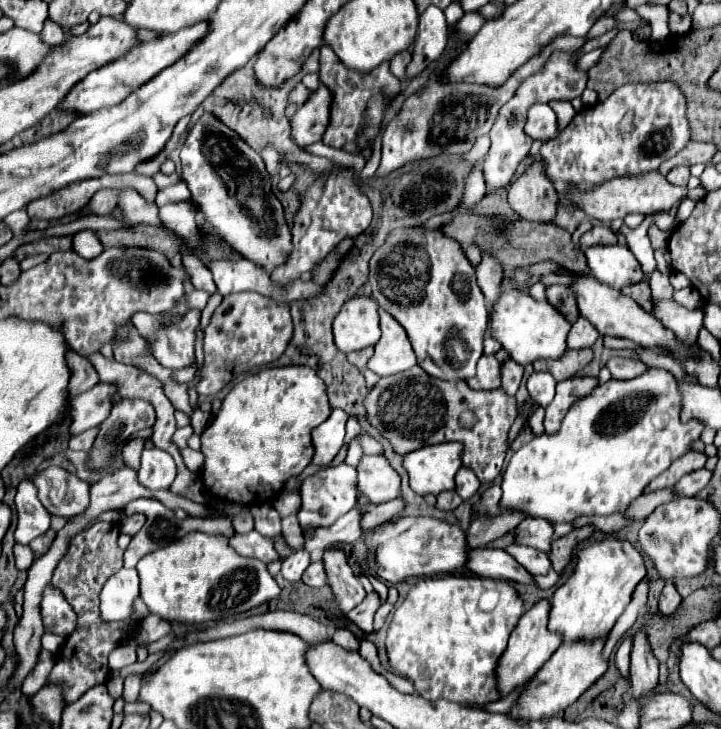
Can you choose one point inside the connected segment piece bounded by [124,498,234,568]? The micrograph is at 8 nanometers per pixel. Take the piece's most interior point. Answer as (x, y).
(162, 527)

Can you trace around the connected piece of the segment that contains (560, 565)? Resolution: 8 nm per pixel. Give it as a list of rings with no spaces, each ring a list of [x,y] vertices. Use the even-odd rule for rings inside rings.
[[[582,526],[582,528],[576,528],[574,532],[562,536],[562,538],[556,538],[552,542],[552,548],[550,548],[550,560],[552,560],[552,568],[556,572],[564,572],[564,568],[572,562],[572,552],[574,552],[574,546],[582,540],[588,540],[590,536],[594,534],[594,528],[592,526]]]

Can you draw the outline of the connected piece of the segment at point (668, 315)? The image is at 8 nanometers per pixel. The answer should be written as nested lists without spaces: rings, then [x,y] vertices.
[[[656,302],[654,314],[662,318],[662,322],[676,332],[678,338],[684,342],[694,342],[698,338],[698,332],[702,328],[704,312],[702,308],[688,310],[676,302]]]

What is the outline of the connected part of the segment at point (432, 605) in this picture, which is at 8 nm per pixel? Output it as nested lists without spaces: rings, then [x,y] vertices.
[[[466,572],[424,578],[410,588],[406,600],[392,616],[386,636],[390,666],[398,674],[412,678],[418,694],[428,698],[430,702],[436,702],[440,698],[458,704],[484,704],[498,700],[500,694],[494,686],[494,666],[498,656],[504,652],[508,636],[522,614],[522,598],[510,582],[480,578]]]

